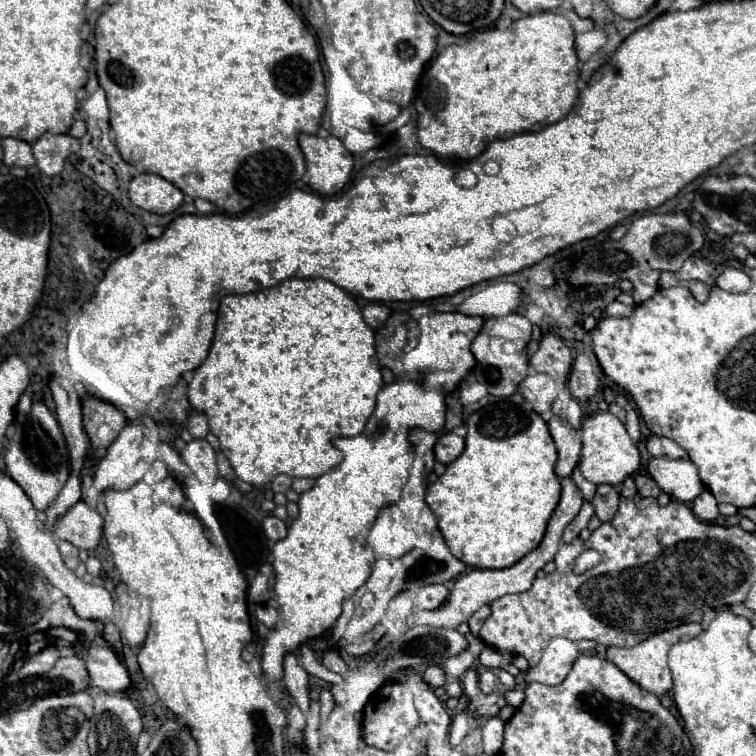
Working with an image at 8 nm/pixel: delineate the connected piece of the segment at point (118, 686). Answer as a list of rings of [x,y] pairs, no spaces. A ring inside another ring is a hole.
[[[91,645],[85,655],[85,669],[95,689],[115,693],[123,692],[131,685],[125,667],[119,663],[119,659],[109,647]]]

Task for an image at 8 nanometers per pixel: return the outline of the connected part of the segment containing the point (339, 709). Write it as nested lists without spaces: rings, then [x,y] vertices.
[[[331,685],[329,687],[331,695],[333,695],[333,709],[325,721],[325,727],[329,731],[329,735],[347,751],[357,749],[357,745],[361,743],[359,739],[359,721],[353,715],[347,715],[343,705],[347,701],[345,691],[341,689],[341,685]]]

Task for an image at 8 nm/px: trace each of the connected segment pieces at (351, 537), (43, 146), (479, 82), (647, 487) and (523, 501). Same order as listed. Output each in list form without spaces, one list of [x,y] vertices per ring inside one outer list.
[[[457,311],[433,313],[431,315],[431,327],[437,335],[437,345],[441,347],[435,373],[433,371],[427,373],[425,385],[419,385],[415,381],[397,381],[397,383],[381,387],[381,391],[377,393],[377,407],[375,407],[365,431],[355,435],[355,437],[337,437],[333,441],[333,445],[343,451],[343,461],[337,467],[333,467],[333,471],[317,477],[315,485],[309,491],[301,493],[299,517],[289,527],[289,535],[276,543],[271,551],[272,565],[275,571],[273,589],[277,594],[277,601],[283,605],[283,610],[281,611],[281,618],[276,626],[270,630],[269,637],[267,636],[265,640],[261,666],[262,670],[267,671],[267,675],[273,681],[281,679],[283,655],[287,651],[293,651],[297,655],[297,645],[301,645],[309,639],[317,638],[324,631],[331,629],[333,623],[341,615],[343,599],[353,597],[355,591],[369,577],[375,553],[373,553],[373,549],[369,549],[369,543],[367,543],[365,537],[367,537],[367,531],[369,531],[377,511],[385,503],[393,501],[391,495],[401,495],[401,489],[409,479],[409,469],[413,465],[413,451],[411,451],[411,445],[407,441],[407,433],[415,425],[429,429],[429,431],[441,431],[443,429],[443,393],[447,389],[451,389],[465,375],[465,371],[471,367],[473,357],[471,357],[469,347],[471,347],[473,337],[481,329],[481,323],[483,321],[479,317],[467,317],[467,315],[461,315]]]
[[[43,133],[37,141],[33,141],[37,167],[47,175],[61,173],[65,159],[79,149],[81,143],[71,133]]]
[[[553,11],[525,13],[505,29],[485,29],[467,41],[451,43],[431,61],[427,73],[423,71],[415,87],[413,107],[419,113],[419,141],[445,159],[473,157],[499,137],[557,123],[577,101],[579,65],[573,25],[565,15]]]
[[[637,475],[635,483],[637,483],[637,489],[639,489],[639,493],[643,497],[657,497],[659,491],[661,491],[659,485],[651,477],[647,477],[647,475]]]
[[[509,397],[495,399],[473,411],[465,425],[465,451],[427,489],[427,503],[435,511],[439,529],[455,557],[475,567],[507,567],[541,543],[547,521],[559,501],[561,483],[555,473],[557,447],[543,417],[529,405],[517,405]]]

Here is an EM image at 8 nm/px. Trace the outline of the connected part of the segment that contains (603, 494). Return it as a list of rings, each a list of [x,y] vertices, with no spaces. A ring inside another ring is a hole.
[[[599,485],[597,491],[595,491],[595,497],[591,501],[591,505],[595,509],[595,515],[601,521],[607,521],[615,515],[617,503],[619,503],[619,493],[613,485]]]

